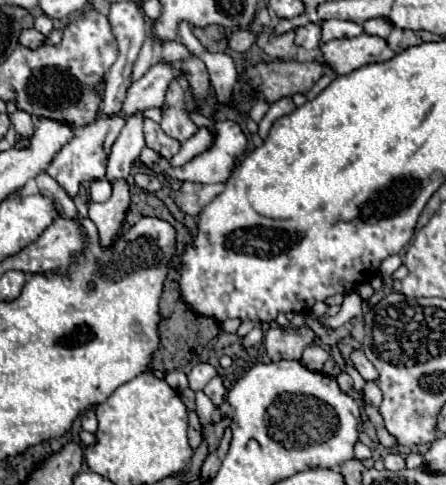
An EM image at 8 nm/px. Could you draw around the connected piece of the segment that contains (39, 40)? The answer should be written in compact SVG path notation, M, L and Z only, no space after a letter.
M34 28L28 30L28 32L22 32L20 34L20 44L26 46L26 48L30 48L30 50L36 50L36 48L40 48L44 44L44 34L40 34Z

